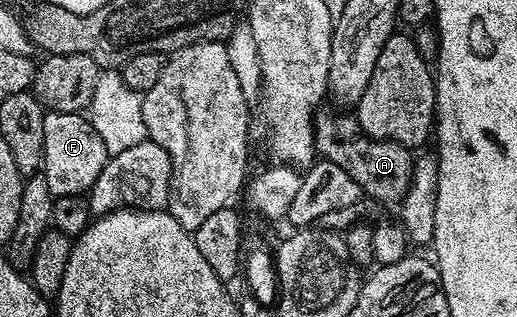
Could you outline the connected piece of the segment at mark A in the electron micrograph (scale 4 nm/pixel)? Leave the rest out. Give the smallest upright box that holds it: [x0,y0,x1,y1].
[313,108,415,207]

